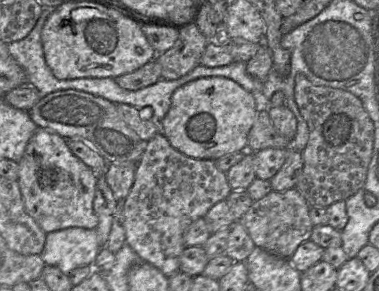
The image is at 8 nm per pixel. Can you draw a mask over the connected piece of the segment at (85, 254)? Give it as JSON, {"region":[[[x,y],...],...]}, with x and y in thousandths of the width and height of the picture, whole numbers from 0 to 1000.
{"region":[[[187,780],[124,801],[103,880],[177,945],[190,924],[243,914],[264,852],[251,787]]]}

